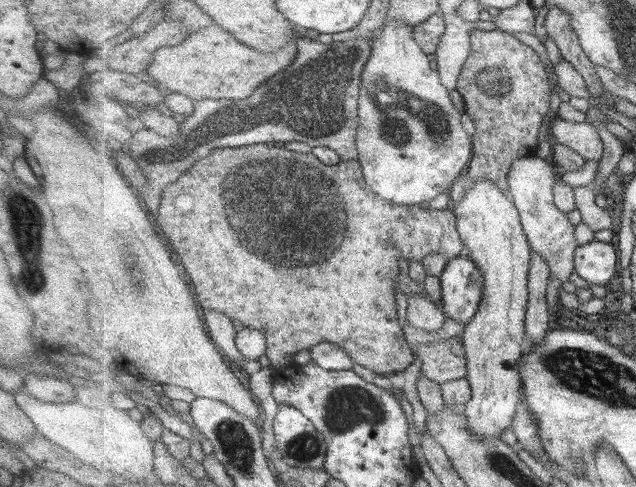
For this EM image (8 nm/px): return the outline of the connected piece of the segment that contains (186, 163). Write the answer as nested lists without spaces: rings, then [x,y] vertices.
[[[361,37],[349,39],[333,44],[321,44],[321,42],[309,42],[299,40],[297,44],[296,60],[286,70],[280,71],[266,83],[262,83],[259,89],[247,100],[212,100],[204,99],[194,104],[195,113],[190,117],[181,119],[180,134],[174,140],[159,140],[153,149],[141,157],[141,168],[147,176],[147,183],[137,190],[143,194],[144,205],[155,214],[157,208],[163,204],[164,189],[177,182],[190,168],[201,158],[207,157],[213,149],[242,148],[255,144],[271,142],[301,142],[313,149],[326,147],[335,150],[343,161],[359,159],[358,129],[360,128],[359,100],[362,88],[362,75],[365,66],[371,56],[371,39]]]

